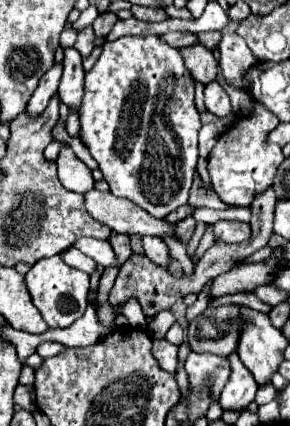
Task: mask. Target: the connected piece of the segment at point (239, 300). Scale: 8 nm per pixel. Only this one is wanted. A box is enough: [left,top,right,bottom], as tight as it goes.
[208,293,272,315]

